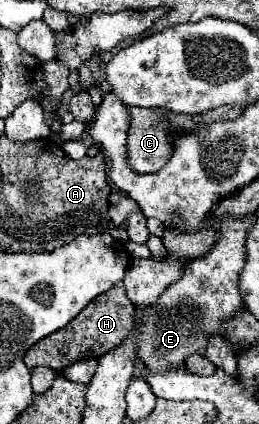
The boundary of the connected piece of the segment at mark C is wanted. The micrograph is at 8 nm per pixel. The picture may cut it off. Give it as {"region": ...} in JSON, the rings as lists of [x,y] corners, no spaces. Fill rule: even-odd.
{"region":[[[221,106],[215,108],[213,112],[189,116],[189,114],[173,114],[169,110],[159,110],[159,108],[129,108],[129,134],[127,134],[127,162],[135,174],[149,174],[161,170],[171,154],[173,154],[173,140],[181,132],[191,132],[197,130],[199,126],[207,126],[211,122],[219,120],[235,120],[241,114],[239,106]]]}

